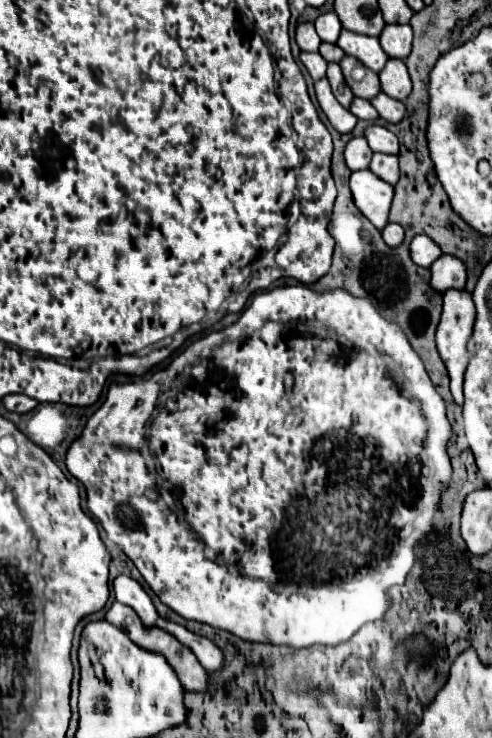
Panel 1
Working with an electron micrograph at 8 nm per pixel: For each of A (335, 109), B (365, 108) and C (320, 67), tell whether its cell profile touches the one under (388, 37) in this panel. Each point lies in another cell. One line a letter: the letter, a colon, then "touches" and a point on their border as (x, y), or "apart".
A: apart
B: apart
C: apart

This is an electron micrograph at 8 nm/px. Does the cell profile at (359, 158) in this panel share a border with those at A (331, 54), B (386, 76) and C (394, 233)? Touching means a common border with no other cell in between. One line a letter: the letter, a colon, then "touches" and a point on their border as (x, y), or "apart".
A: apart
B: apart
C: apart

